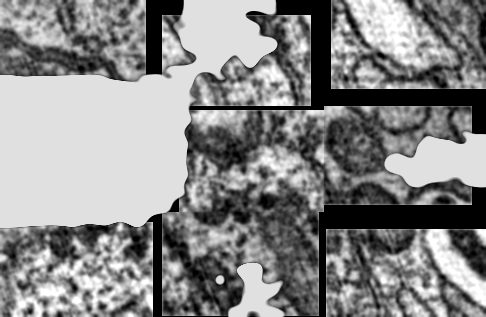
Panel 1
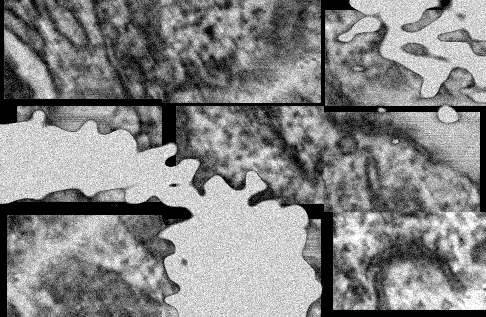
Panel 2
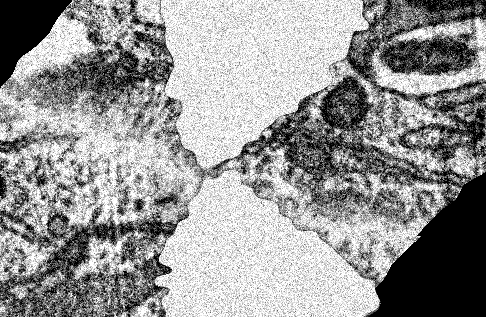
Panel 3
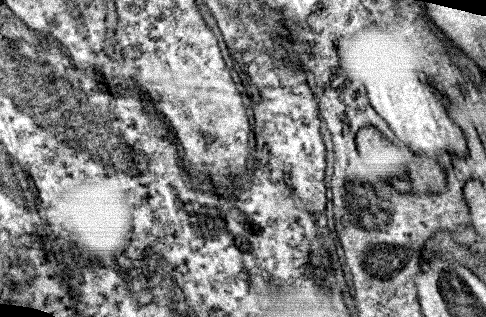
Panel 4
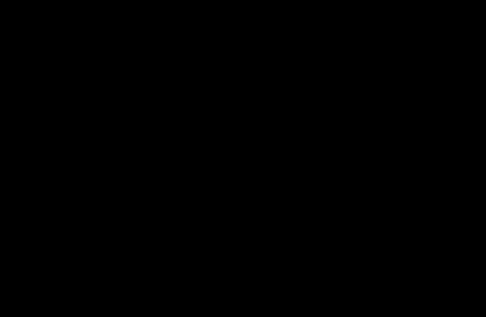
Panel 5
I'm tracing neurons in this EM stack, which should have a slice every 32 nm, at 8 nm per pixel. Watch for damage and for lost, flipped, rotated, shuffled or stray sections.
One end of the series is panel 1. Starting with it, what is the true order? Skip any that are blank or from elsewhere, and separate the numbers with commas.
1, 2, 3, 4

